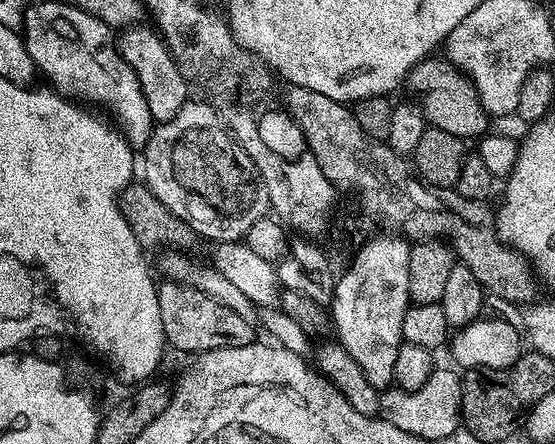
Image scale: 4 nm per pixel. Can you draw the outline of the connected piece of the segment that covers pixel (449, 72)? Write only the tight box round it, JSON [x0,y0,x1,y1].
[407,59,491,139]

